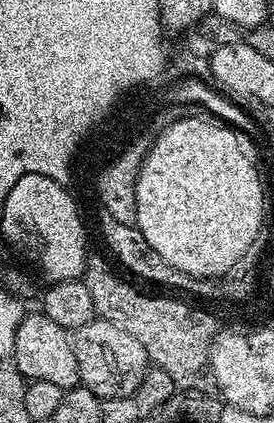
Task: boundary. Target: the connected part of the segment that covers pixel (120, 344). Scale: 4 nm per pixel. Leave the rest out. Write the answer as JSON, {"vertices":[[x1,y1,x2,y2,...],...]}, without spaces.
{"vertices":[[95,317,91,323,73,332,72,342,81,386,87,387,99,400,128,397,136,393,140,381,144,381,148,370,144,345,140,345,132,333,124,333,124,329,115,323]]}

